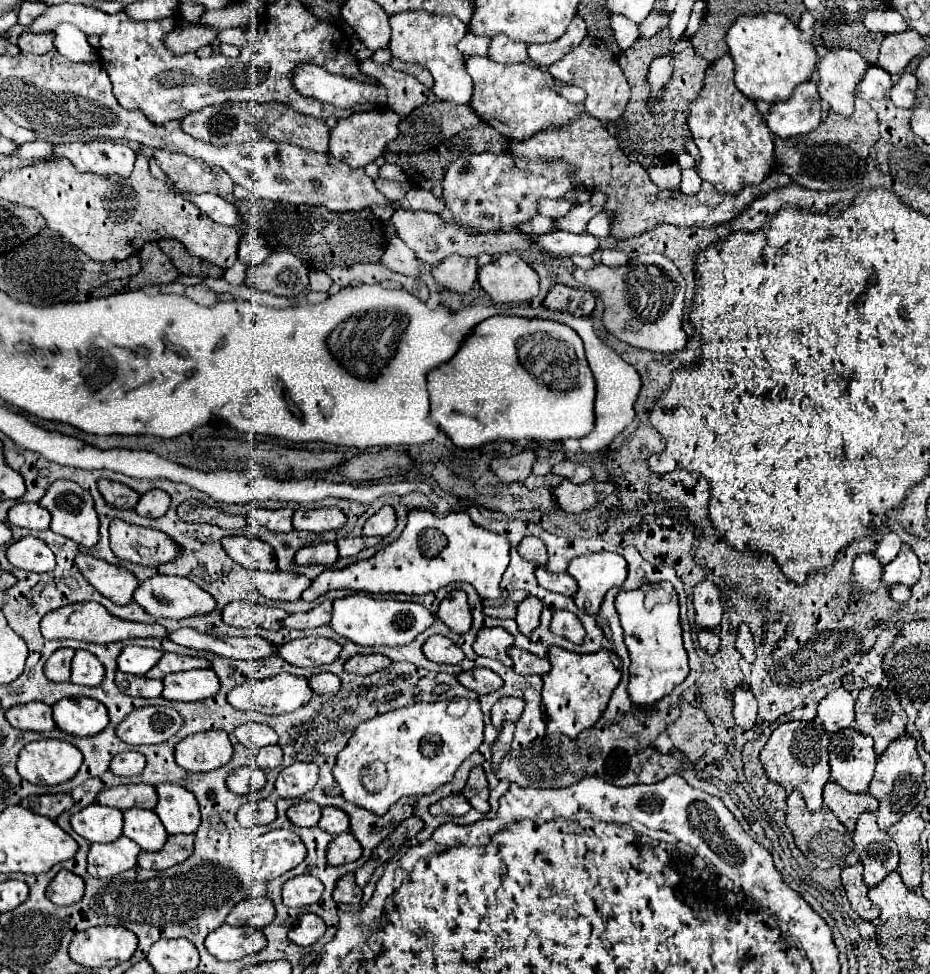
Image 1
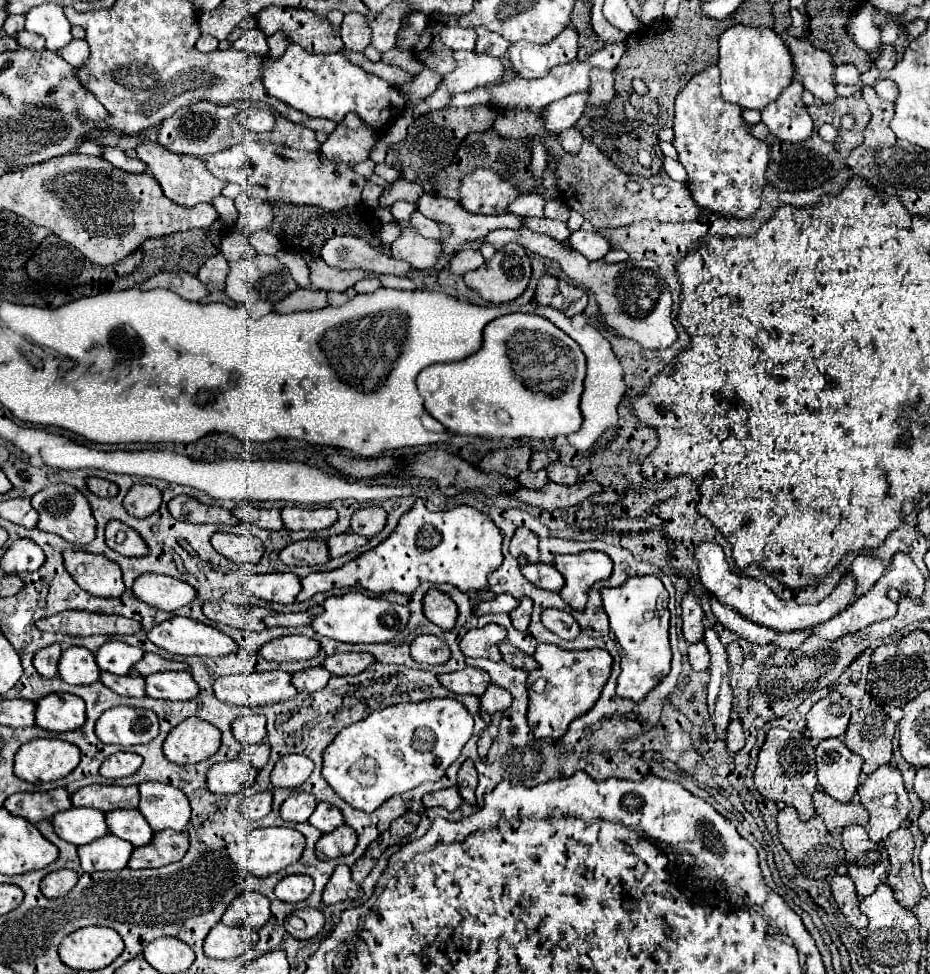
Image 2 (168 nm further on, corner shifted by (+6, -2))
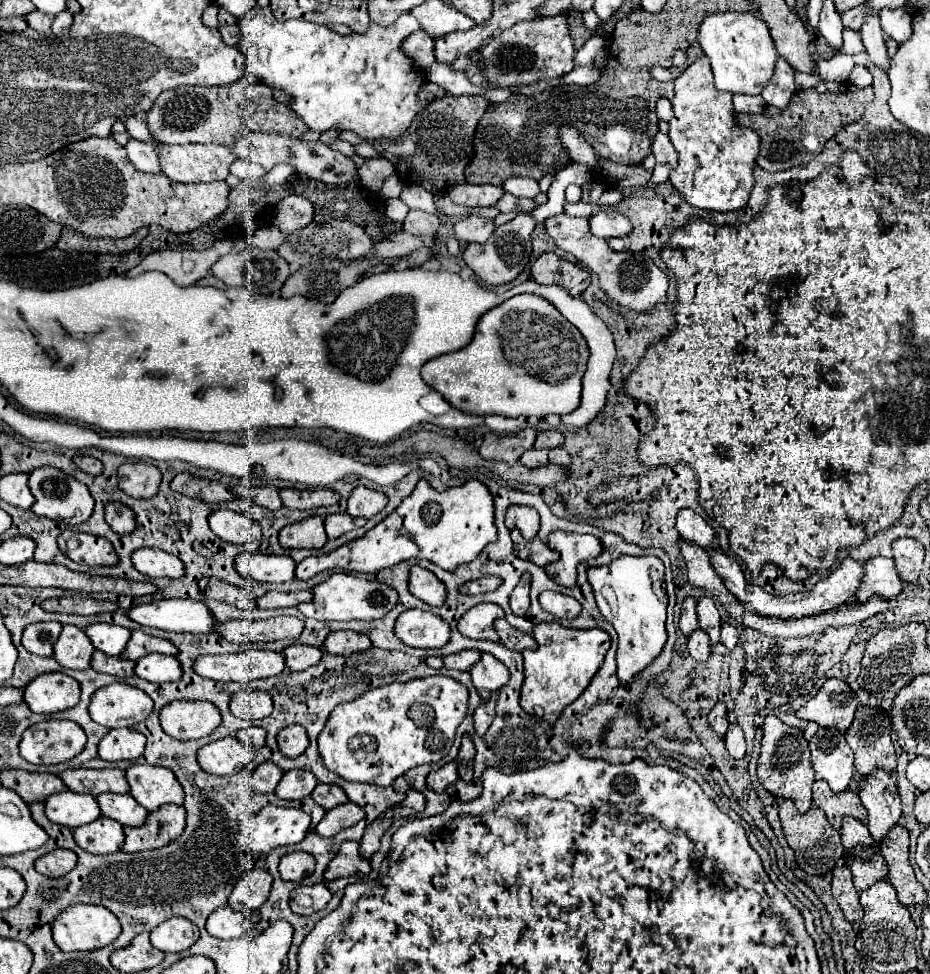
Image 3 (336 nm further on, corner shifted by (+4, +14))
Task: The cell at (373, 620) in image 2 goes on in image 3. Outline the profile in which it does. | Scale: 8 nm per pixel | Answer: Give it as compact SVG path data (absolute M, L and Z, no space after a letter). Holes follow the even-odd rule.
M346 572L332 574L330 578L326 578L318 586L314 586L312 594L314 594L312 602L298 604L298 610L306 618L324 620L324 622L330 622L330 620L342 620L342 622L348 622L348 620L376 620L376 618L386 616L386 612L390 612L398 602L398 594L390 586L386 586L378 580L358 578L358 576L352 576L352 574L346 574Z

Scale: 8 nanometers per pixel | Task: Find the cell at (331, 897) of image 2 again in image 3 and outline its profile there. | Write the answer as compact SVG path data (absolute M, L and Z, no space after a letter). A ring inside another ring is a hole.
M344 842L338 850L338 854L334 856L334 860L328 864L326 872L324 872L324 878L330 882L330 880L336 880L336 878L342 878L342 876L354 876L354 874L370 874L370 862L366 858L360 856L358 852L360 844L358 842Z

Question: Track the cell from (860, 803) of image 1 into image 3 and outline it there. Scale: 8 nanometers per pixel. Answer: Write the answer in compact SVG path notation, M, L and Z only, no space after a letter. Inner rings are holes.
M816 780L812 786L814 804L826 814L828 822L838 830L844 816L852 816L858 820L866 820L866 808L862 806L858 794L854 790L844 790L840 794L830 792L824 780Z

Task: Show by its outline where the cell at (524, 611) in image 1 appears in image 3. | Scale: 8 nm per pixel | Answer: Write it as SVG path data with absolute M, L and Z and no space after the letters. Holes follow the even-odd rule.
M526 572L526 574L522 574L520 582L516 584L516 588L510 594L510 608L516 616L522 616L528 612L528 608L530 608L528 594L530 594L530 574Z

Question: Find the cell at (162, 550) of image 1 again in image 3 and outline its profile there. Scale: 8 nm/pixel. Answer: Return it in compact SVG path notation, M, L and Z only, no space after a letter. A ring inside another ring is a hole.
M108 502L106 504L106 522L118 534L130 534L136 528L134 512L120 502Z

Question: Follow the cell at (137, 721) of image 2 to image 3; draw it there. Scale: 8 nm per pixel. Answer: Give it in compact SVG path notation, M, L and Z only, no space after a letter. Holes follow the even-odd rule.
M114 682L94 692L88 712L106 728L130 728L152 712L152 698L134 686Z

